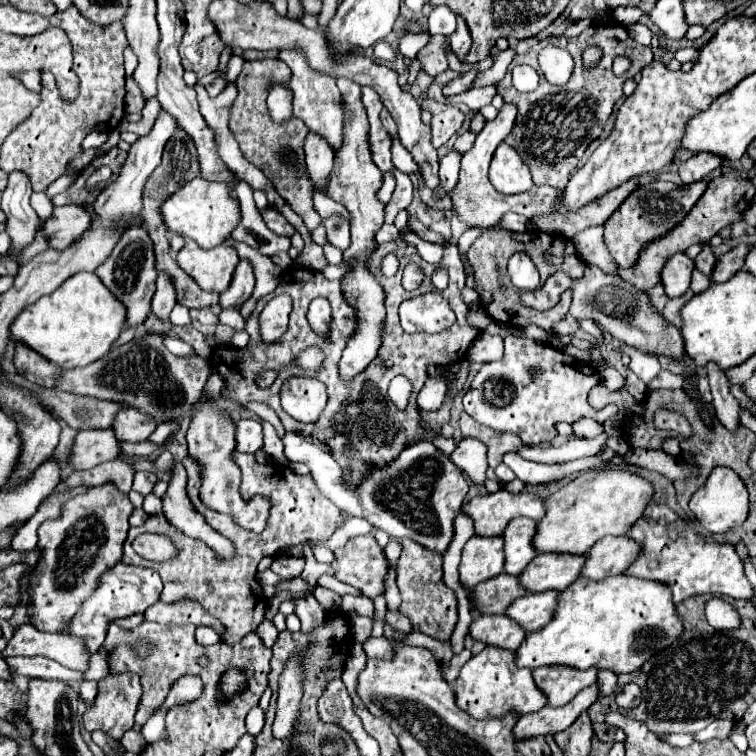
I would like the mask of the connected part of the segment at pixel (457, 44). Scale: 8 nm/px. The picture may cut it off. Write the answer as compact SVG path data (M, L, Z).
M457 16L457 30L451 34L451 46L453 46L453 50L457 52L457 56L463 60L463 56L469 52L469 48L471 48L471 36L469 36L469 28L467 28L467 24L463 22L463 18L461 16Z

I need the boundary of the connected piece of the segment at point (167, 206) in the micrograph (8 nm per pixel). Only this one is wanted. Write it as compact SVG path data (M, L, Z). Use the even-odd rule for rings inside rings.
M197 176L163 204L163 220L169 230L181 234L183 238L195 240L201 248L213 248L231 236L241 220L241 210L239 200L225 182L211 182Z

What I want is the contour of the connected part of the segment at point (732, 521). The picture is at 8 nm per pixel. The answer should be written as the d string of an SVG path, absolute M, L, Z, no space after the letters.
M715 467L693 498L689 500L691 512L709 532L727 532L729 528L741 524L747 518L747 488L733 470L727 467Z

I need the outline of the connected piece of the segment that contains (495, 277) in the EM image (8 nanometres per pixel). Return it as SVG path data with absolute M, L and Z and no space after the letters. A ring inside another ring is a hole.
M493 230L493 232L485 232L481 238L477 238L469 252L467 252L467 258L469 258L469 264L473 266L475 270L475 278L479 280L479 288L483 288L483 296L481 296L481 304L483 308L487 310L487 314L497 320L497 322L503 322L507 326L513 326L513 328L525 328L527 324L537 324L545 330L551 330L555 322L563 320L567 310L569 310L569 304L571 304L571 292L563 292L561 294L561 300L549 308L549 310L533 310L533 308L527 308L523 306L517 296L519 296L518 289L507 282L507 272L502 267L509 258L517 252L527 252L533 262L537 264L539 270L549 270L549 264L545 260L545 254L549 252L547 250L547 234L545 232L509 232L509 230Z

